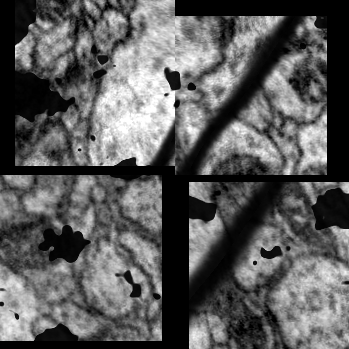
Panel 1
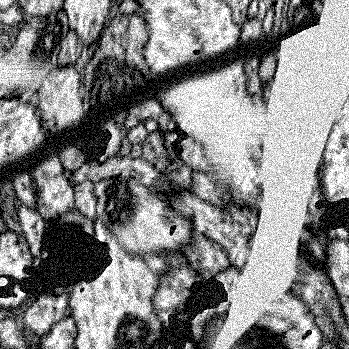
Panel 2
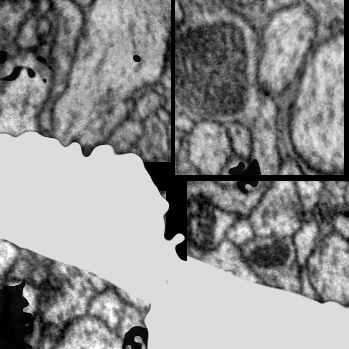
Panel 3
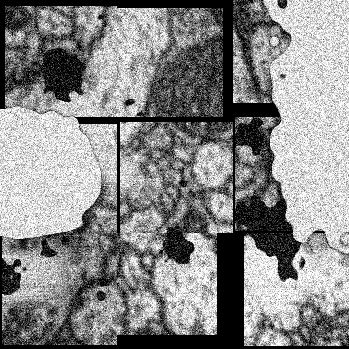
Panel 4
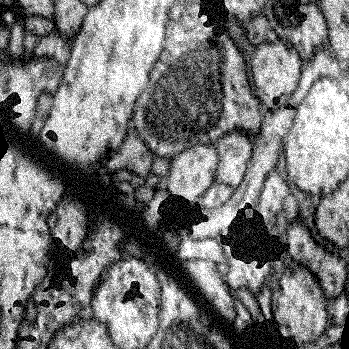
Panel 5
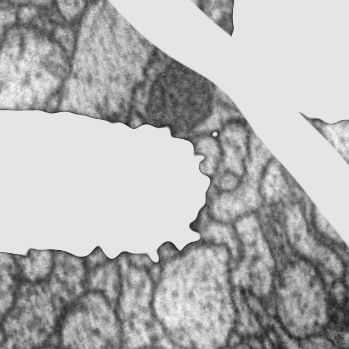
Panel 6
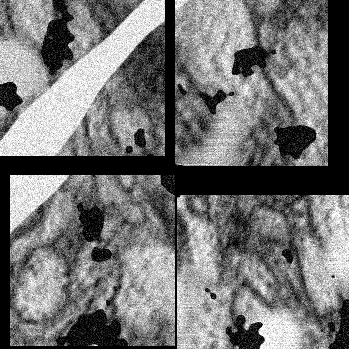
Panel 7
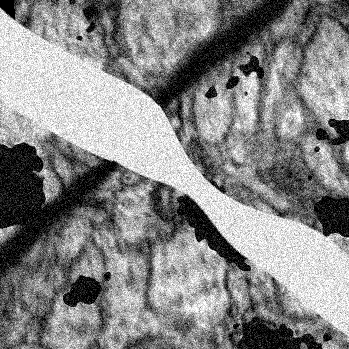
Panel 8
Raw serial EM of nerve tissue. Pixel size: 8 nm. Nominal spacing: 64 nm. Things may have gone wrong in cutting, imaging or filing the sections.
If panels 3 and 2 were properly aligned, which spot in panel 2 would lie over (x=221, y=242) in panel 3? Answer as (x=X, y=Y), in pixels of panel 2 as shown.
(x=97, y=214)

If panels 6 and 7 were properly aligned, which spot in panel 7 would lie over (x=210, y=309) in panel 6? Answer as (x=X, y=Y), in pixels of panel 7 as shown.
(x=139, y=301)

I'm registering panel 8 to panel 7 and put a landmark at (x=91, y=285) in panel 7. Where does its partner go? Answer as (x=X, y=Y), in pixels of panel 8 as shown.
(x=252, y=284)

